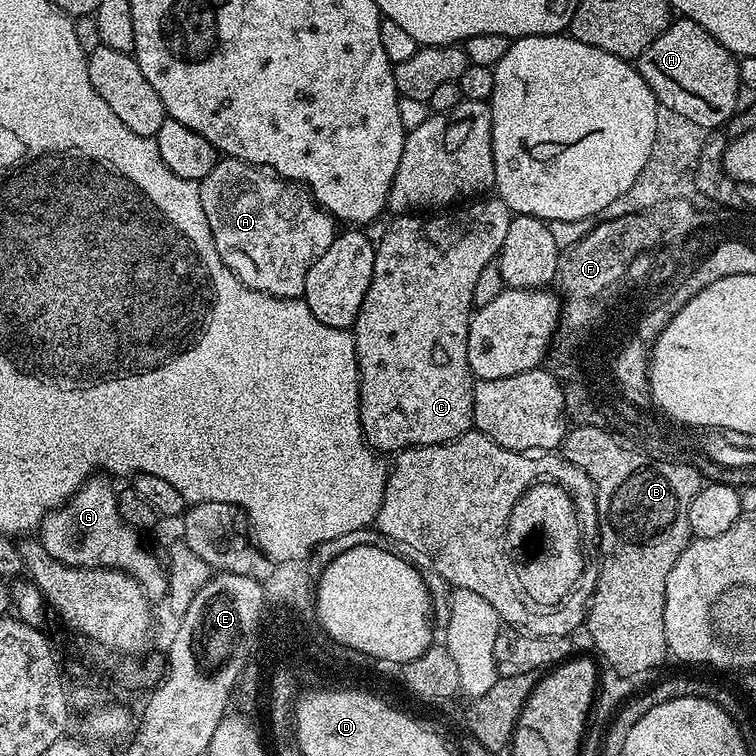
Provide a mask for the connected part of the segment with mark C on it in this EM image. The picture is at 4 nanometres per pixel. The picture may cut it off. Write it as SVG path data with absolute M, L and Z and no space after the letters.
M480 198L475 202L465 203L455 210L444 210L439 214L397 215L393 219L396 221L385 230L384 237L376 244L374 274L370 278L370 290L366 290L366 298L362 298L362 310L358 310L358 318L350 331L356 343L356 361L360 367L360 425L364 431L365 440L373 449L381 453L395 454L417 444L444 444L447 440L457 440L459 436L465 436L473 431L474 377L468 361L468 327L476 304L474 286L478 286L478 274L482 274L482 266L493 263L499 257L502 242L506 242L506 230L510 230L510 222L514 215L504 200L484 199L488 198Z

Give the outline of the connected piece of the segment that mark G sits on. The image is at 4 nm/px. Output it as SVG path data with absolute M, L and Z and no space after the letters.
M93 474L85 480L84 485L76 491L69 500L65 501L64 504L60 505L59 508L54 512L49 512L47 516L44 517L43 522L40 524L38 529L38 539L41 544L43 544L45 550L48 552L48 555L52 556L58 562L63 564L69 564L70 566L78 566L79 568L120 568L126 574L130 574L136 581L138 581L144 588L145 592L148 593L149 597L157 598L156 596L163 597L168 590L168 574L165 568L165 565L162 563L160 565L160 560L152 552L147 552L146 549L140 545L140 536L141 533L137 529L131 528L127 522L122 518L122 514L118 514L118 502L116 501L118 492L114 487L112 489L113 481L111 479L105 478L100 474Z

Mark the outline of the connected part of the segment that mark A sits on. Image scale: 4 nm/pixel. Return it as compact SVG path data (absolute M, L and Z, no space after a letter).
M231 158L217 159L214 170L210 170L199 185L202 210L206 214L206 222L210 222L214 246L225 266L247 288L271 296L303 297L310 266L330 250L330 242L334 242L338 234L337 221L313 200L312 193L302 184L277 178L271 171Z

